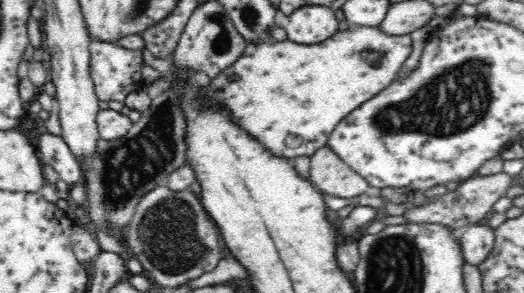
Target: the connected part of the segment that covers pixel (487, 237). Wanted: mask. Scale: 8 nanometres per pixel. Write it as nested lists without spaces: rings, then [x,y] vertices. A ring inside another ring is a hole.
[[[475,224],[462,234],[458,241],[467,262],[478,266],[489,255],[495,243],[495,229],[489,225]]]

